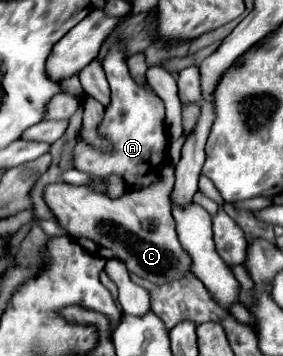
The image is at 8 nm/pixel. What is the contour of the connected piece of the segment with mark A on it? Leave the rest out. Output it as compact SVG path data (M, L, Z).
M116 45L108 57L104 59L104 73L110 83L112 101L106 107L104 121L100 123L100 133L112 145L110 153L98 153L96 149L88 147L82 137L78 137L78 145L74 149L76 169L92 175L92 177L106 177L106 175L120 175L126 181L126 187L132 191L144 189L148 183L154 183L166 163L166 129L164 129L164 103L150 87L138 85L126 65L126 57L122 47Z

